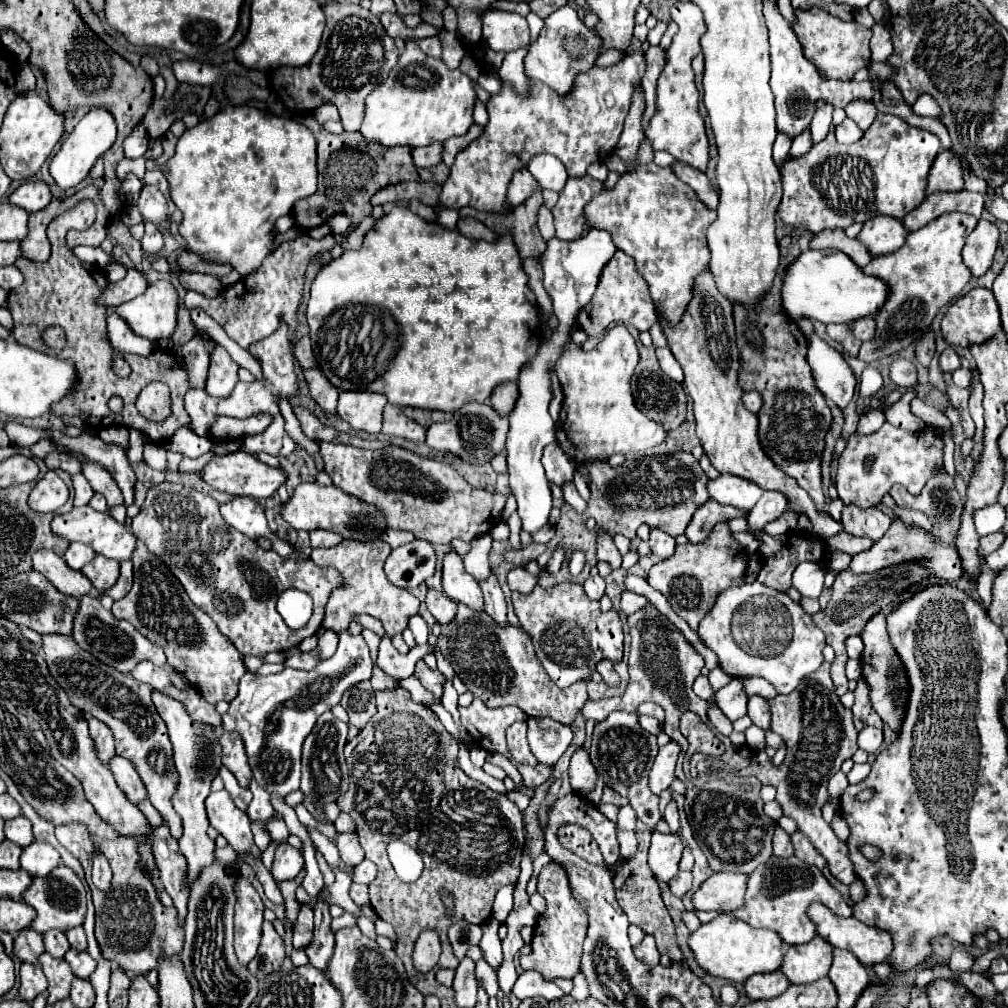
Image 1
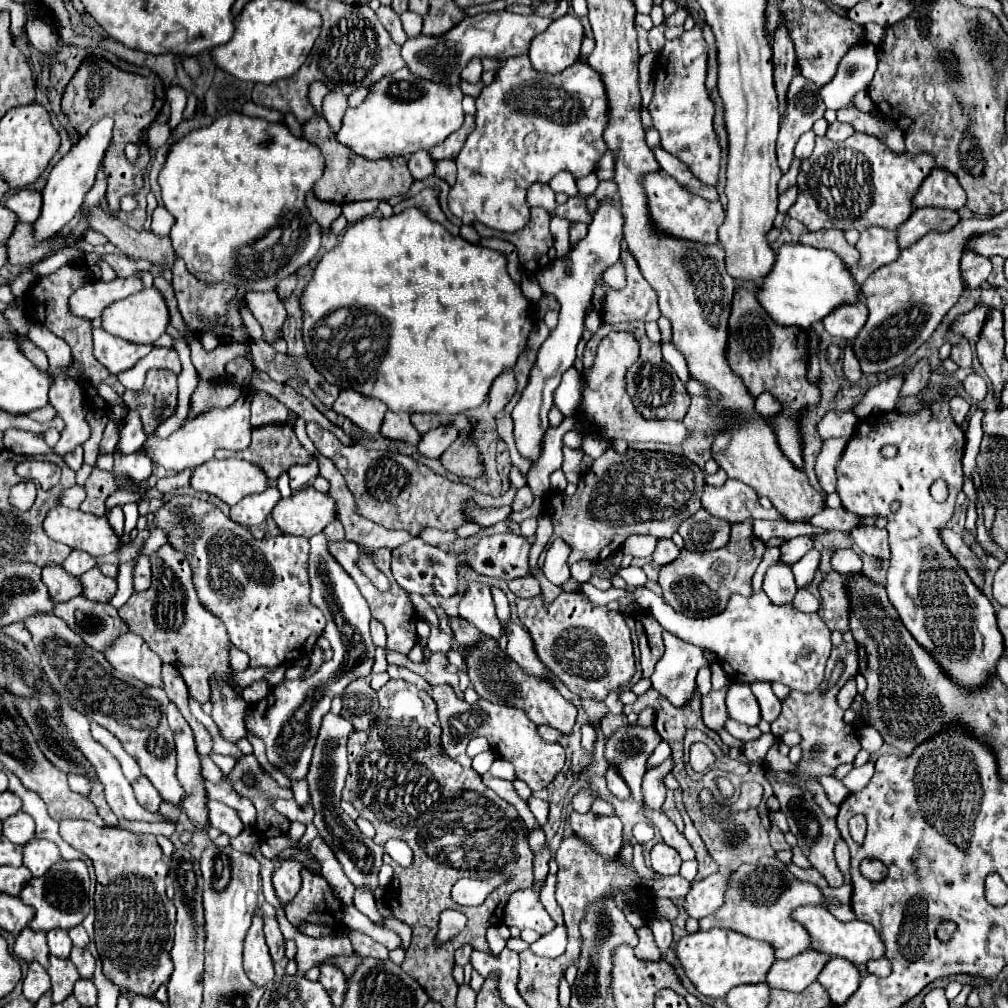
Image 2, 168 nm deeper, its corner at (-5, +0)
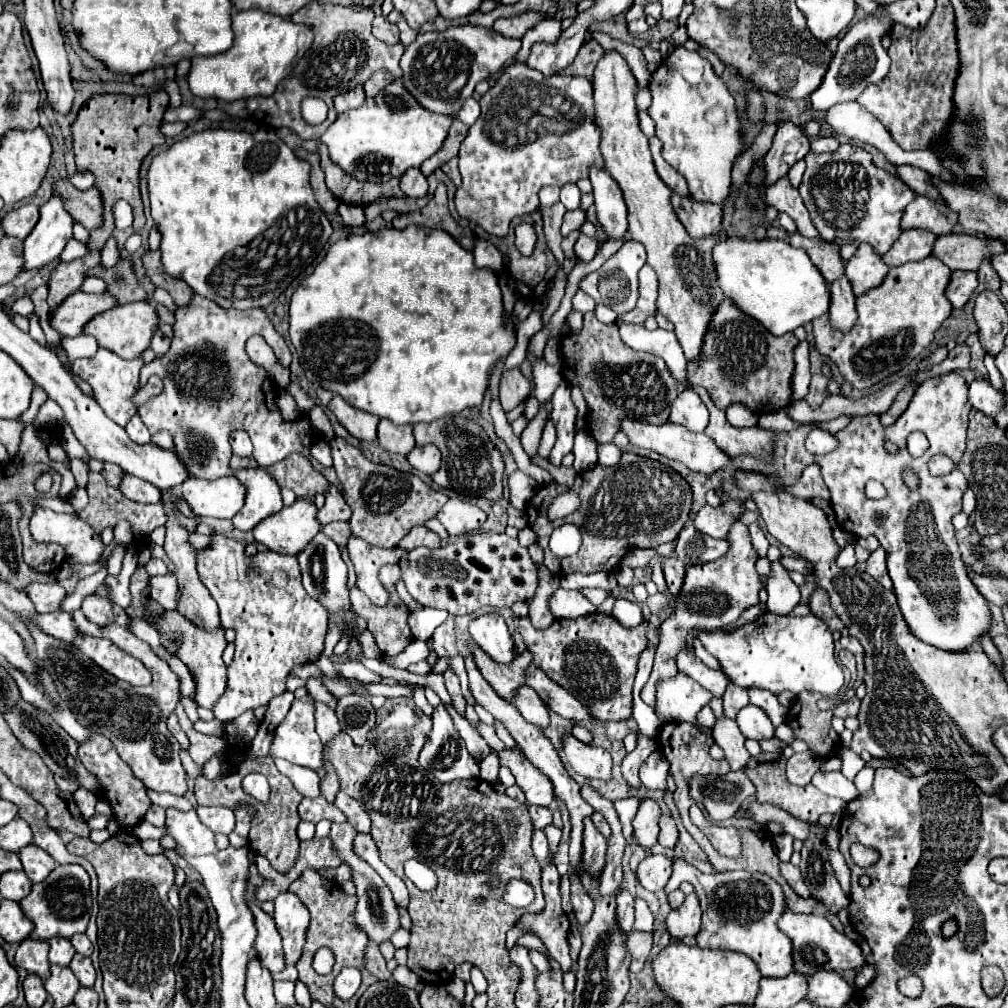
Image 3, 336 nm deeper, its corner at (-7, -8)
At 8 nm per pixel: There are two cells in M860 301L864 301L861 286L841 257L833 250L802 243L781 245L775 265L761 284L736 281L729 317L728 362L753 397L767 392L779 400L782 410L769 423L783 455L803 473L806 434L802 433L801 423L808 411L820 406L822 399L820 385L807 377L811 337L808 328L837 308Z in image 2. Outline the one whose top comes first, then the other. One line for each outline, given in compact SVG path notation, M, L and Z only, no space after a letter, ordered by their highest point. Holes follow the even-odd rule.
M783 243L776 254L775 265L760 285L757 299L776 324L808 329L837 308L864 301L864 294L849 267L833 250Z
M736 281L729 317L727 359L753 397L767 392L779 400L782 410L769 420L770 426L783 455L796 470L805 473L803 447L806 434L802 433L801 423L808 411L820 406L822 399L820 385L813 384L807 377L811 335L808 329L776 324L757 299L760 285L755 281Z

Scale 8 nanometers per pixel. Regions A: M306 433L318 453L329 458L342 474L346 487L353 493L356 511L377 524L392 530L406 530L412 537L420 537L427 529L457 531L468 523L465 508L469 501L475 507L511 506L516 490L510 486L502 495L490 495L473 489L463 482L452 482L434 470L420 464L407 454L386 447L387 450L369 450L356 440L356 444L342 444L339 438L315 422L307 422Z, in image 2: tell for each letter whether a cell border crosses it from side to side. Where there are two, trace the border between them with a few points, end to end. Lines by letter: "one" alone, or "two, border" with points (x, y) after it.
A: one

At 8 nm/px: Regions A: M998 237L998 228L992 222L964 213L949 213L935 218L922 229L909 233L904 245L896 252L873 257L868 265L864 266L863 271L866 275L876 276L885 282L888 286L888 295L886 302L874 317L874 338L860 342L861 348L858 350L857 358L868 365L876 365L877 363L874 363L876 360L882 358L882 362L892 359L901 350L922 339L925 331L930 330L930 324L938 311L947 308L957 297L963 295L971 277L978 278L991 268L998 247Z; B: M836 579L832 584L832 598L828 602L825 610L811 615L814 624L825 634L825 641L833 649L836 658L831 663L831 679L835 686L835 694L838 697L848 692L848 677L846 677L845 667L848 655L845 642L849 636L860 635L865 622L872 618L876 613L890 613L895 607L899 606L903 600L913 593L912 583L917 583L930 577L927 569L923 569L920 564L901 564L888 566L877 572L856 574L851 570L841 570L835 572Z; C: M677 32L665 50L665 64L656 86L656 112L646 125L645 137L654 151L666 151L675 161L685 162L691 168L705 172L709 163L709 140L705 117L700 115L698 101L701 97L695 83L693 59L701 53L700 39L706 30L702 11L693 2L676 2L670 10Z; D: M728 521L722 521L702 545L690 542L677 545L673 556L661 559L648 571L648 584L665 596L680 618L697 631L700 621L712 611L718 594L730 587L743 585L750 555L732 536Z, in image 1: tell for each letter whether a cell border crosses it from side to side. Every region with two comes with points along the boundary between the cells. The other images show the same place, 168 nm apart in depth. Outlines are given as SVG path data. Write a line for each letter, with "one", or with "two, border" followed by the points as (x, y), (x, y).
A: two, border (979, 219), (965, 239), (965, 244), (960, 253), (964, 267), (971, 276)
B: one
C: one
D: one

